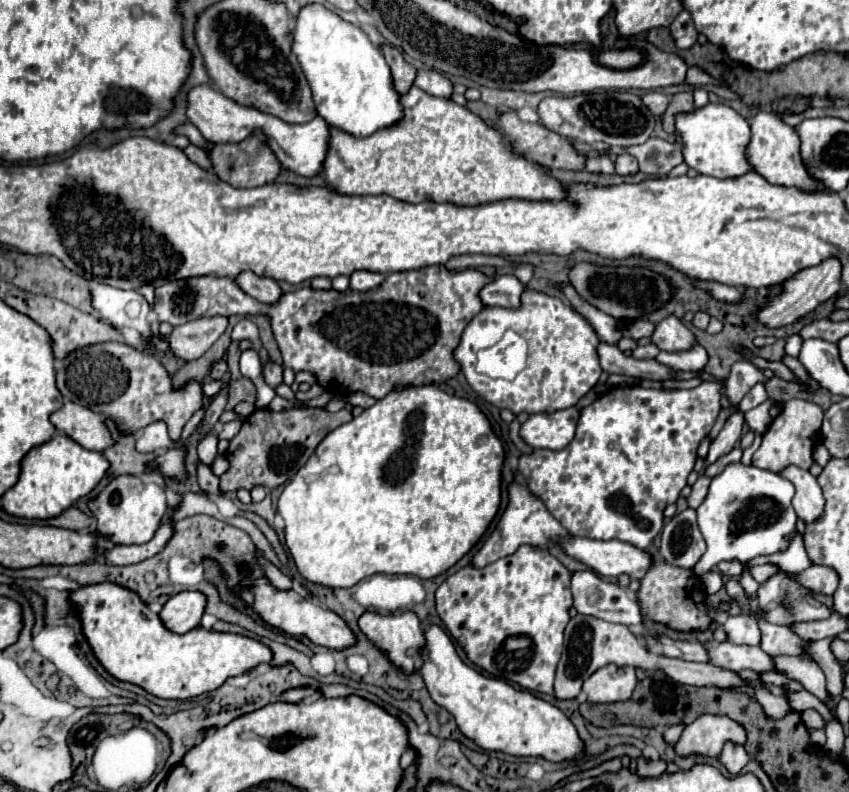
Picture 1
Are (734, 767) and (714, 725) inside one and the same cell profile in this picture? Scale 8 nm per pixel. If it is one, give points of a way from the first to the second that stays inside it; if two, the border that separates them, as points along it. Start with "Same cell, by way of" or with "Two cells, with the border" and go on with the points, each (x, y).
Two cells, with the border (718, 757), (719, 754), (721, 754), (721, 752), (723, 751), (723, 746), (725, 746), (725, 744), (728, 741), (735, 742), (735, 744), (744, 745)

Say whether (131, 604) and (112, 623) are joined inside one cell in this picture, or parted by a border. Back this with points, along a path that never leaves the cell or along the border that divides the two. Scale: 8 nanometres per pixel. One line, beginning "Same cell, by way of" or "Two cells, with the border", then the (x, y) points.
Same cell, by way of (120, 613)

